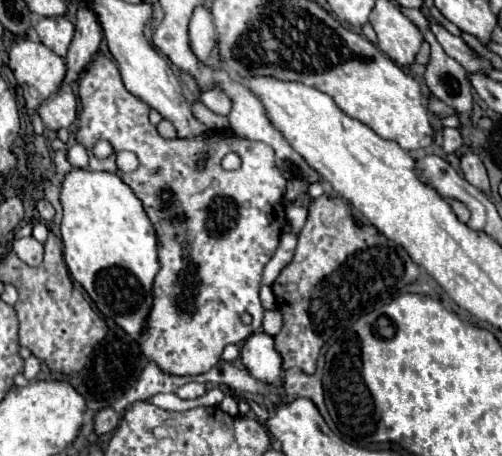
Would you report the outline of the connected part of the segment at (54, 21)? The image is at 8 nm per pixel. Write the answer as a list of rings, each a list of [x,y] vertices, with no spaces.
[[[66,16],[40,18],[40,22],[36,24],[36,32],[44,46],[54,50],[58,56],[66,58],[66,52],[74,34],[74,24]]]

